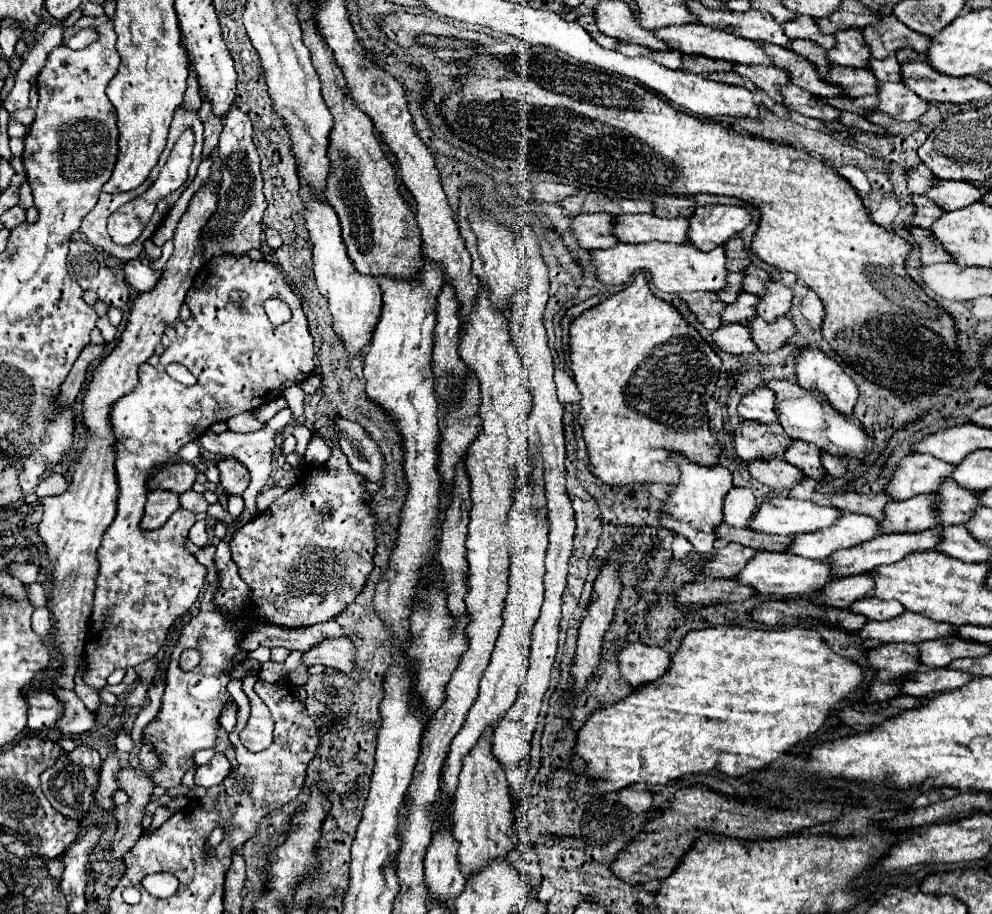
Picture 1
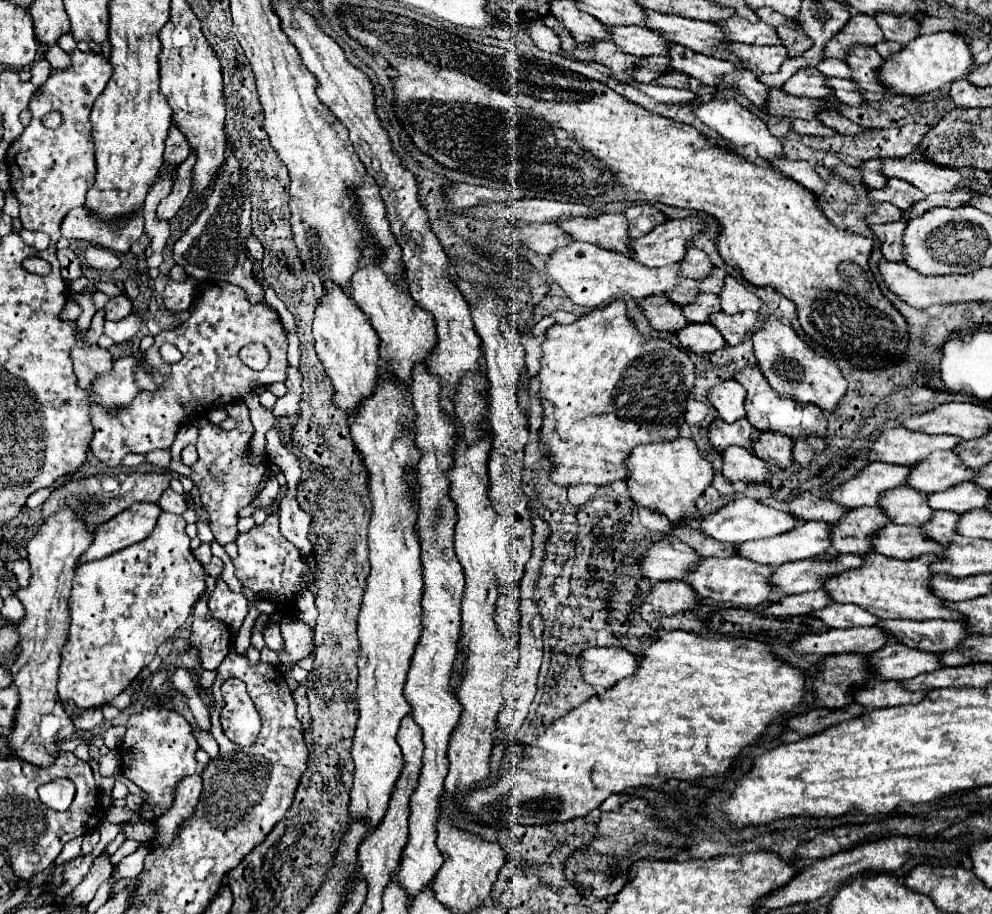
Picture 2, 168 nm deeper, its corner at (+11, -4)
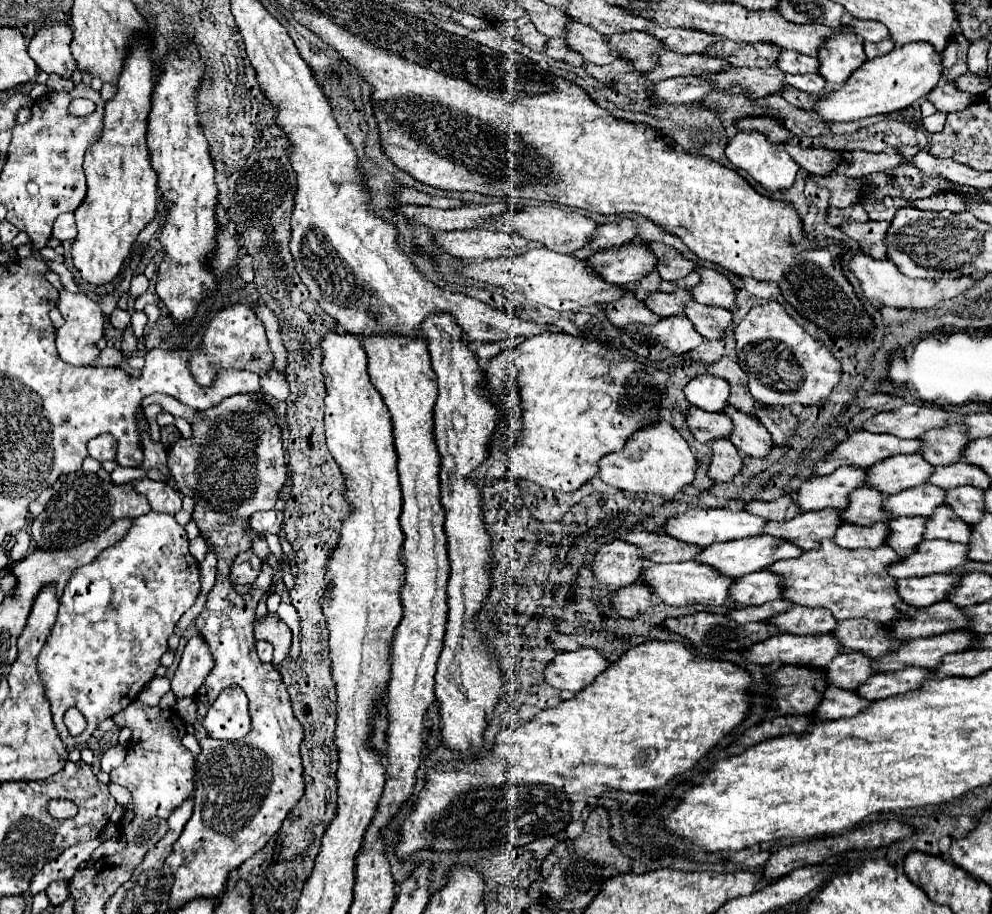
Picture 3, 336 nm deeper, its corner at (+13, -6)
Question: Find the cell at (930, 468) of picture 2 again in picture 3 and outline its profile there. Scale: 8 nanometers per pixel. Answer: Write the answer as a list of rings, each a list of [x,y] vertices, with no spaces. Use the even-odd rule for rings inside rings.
[[[898,455],[870,467],[870,485],[886,495],[894,495],[910,487],[926,485],[932,473],[934,465],[922,455]]]

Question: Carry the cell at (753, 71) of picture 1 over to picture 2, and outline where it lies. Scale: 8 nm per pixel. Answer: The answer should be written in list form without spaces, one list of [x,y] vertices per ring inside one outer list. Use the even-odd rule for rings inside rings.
[[[668,43],[668,57],[670,57],[674,71],[680,71],[688,77],[694,77],[694,79],[702,81],[704,85],[714,85],[718,75],[736,71],[736,67],[728,61],[708,57],[702,53],[694,53],[692,49],[682,47],[678,43]]]

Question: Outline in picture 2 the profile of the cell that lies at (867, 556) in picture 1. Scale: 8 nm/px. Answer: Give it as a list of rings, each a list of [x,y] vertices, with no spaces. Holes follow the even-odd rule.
[[[836,555],[834,561],[820,561],[820,559],[804,559],[796,563],[784,563],[776,567],[776,575],[772,575],[772,583],[776,583],[774,593],[794,595],[816,591],[822,587],[828,575],[836,575],[854,567],[862,565],[862,555]]]

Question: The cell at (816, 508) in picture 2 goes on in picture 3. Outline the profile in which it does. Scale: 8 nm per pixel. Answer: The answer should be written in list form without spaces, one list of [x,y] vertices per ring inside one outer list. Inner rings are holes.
[[[784,495],[776,501],[770,501],[770,503],[752,501],[746,507],[746,511],[754,513],[754,515],[760,515],[760,517],[768,517],[770,521],[786,521],[786,519],[792,519],[798,513],[802,513],[790,495]]]

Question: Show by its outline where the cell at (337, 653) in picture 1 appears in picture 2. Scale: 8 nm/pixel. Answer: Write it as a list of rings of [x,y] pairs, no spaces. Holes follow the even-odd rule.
[[[288,615],[280,623],[282,639],[284,639],[284,649],[278,653],[278,661],[282,665],[286,663],[298,663],[306,655],[314,651],[314,629],[296,619],[294,615]]]

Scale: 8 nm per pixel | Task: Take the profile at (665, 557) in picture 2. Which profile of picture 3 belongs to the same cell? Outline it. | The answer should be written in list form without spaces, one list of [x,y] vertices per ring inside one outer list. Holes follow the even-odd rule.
[[[612,541],[598,549],[598,555],[594,559],[594,575],[614,587],[626,587],[642,577],[642,561],[644,551],[638,549],[638,545],[632,545],[628,541]]]

